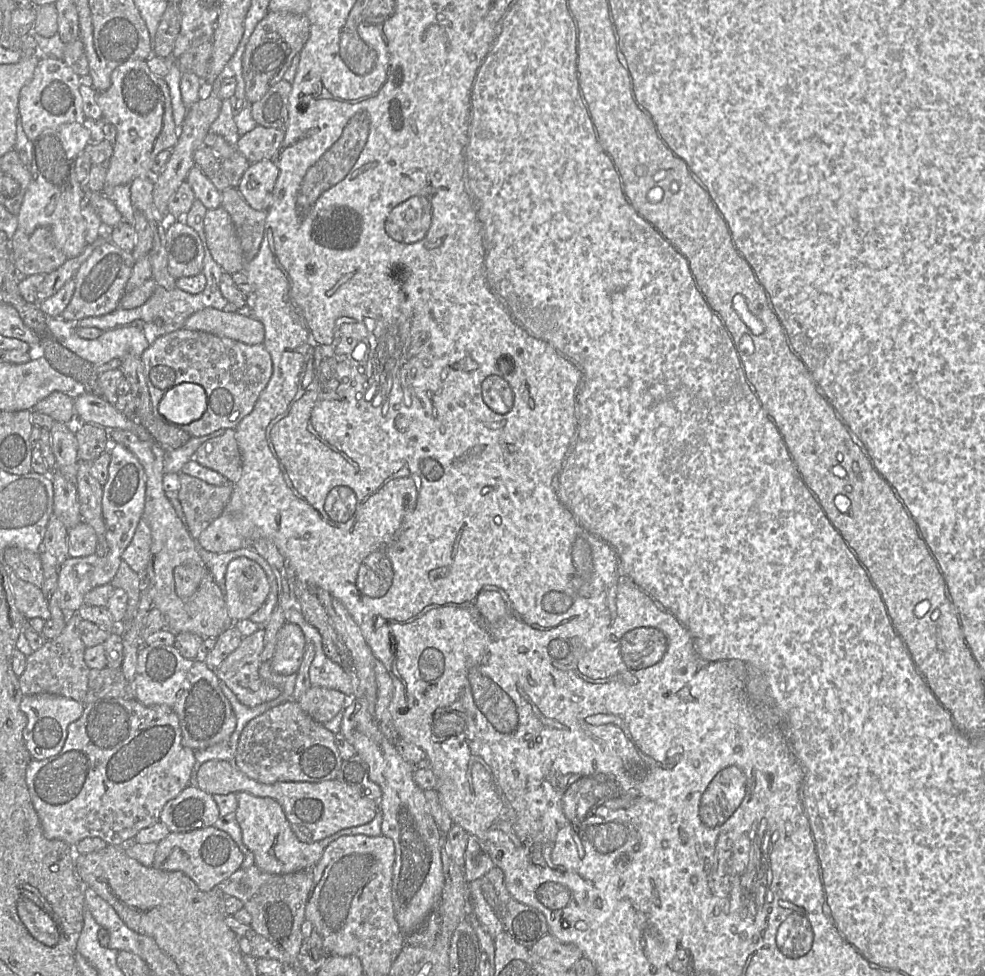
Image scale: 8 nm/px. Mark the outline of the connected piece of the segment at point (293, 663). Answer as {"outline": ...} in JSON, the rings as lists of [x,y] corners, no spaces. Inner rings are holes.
{"outline":[[[289,622],[277,634],[275,652],[271,659],[272,670],[280,675],[296,674],[302,663],[306,639],[302,629]]]}

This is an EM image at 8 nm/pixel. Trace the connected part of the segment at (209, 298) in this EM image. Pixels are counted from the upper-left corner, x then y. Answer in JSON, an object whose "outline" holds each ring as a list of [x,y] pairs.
{"outline":[[[195,199],[191,209],[180,222],[185,222],[193,228],[199,235],[203,249],[204,261],[202,272],[206,277],[206,286],[204,290],[198,294],[190,294],[178,288],[167,290],[160,285],[157,285],[152,296],[142,305],[134,309],[123,309],[118,307],[114,311],[102,315],[83,318],[75,323],[75,327],[94,327],[102,331],[107,331],[121,326],[128,326],[135,320],[145,322],[143,332],[149,344],[152,344],[158,337],[184,328],[185,321],[195,312],[205,308],[215,308],[222,310],[228,303],[220,291],[220,278],[224,271],[213,259],[204,232],[204,218],[208,209],[198,200]]]}

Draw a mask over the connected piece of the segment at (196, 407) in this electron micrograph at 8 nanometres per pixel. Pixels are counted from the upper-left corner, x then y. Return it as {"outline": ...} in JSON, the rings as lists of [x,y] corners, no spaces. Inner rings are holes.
{"outline":[[[181,383],[169,389],[158,405],[160,420],[170,425],[187,425],[201,418],[207,397],[199,384]]]}

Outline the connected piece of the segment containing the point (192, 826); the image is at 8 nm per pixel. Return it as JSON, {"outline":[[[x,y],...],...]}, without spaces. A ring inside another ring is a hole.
{"outline":[[[188,785],[164,805],[160,821],[170,832],[189,832],[214,826],[219,817],[219,809],[212,795],[197,786]]]}

